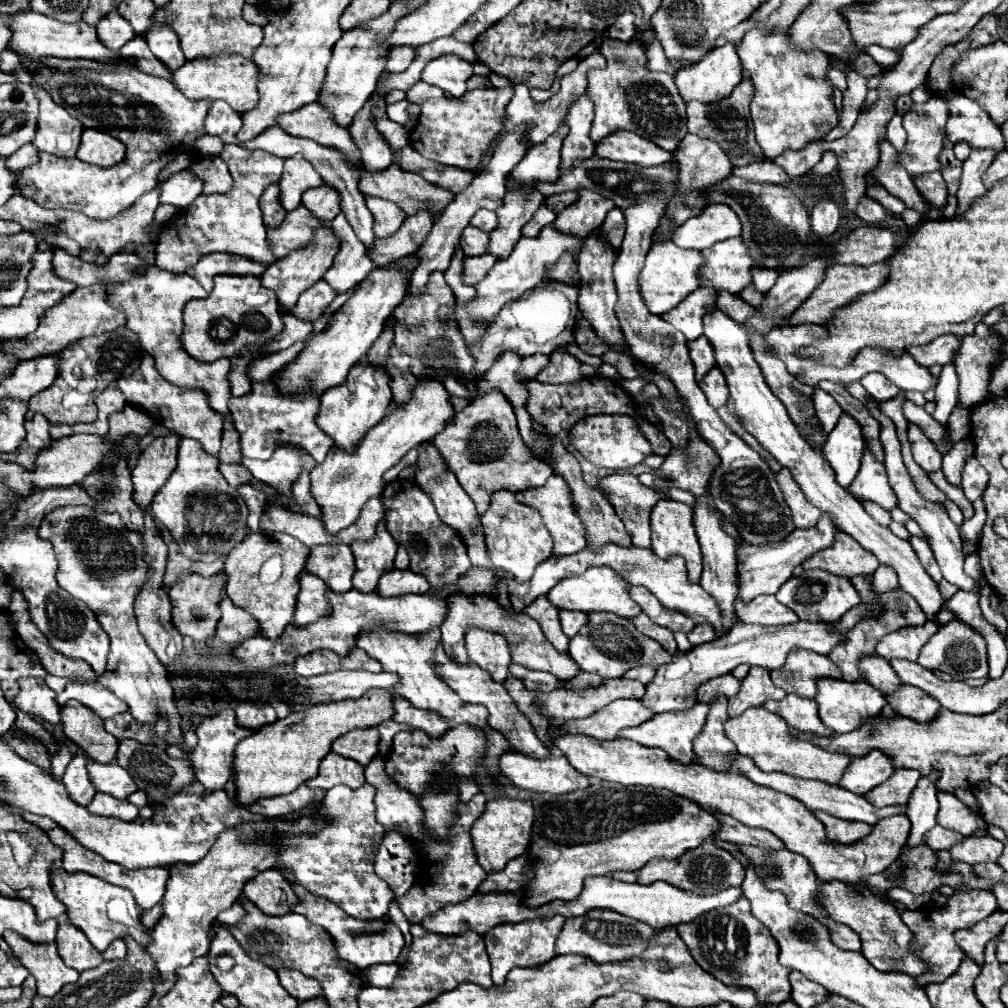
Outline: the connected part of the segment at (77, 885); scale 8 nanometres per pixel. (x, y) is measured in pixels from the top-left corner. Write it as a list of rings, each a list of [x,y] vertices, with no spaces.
[[[60,862],[52,864],[50,882],[56,898],[66,906],[66,914],[70,922],[76,928],[80,928],[94,944],[94,948],[98,948],[100,952],[106,950],[112,940],[124,936],[132,936],[142,946],[146,946],[152,940],[148,930],[140,922],[142,908],[136,904],[136,900],[132,900],[132,894],[126,888],[108,884],[86,872],[66,872]]]

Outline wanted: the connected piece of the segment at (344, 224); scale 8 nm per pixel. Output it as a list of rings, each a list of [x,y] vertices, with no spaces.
[[[344,214],[332,220],[332,230],[340,238],[340,250],[334,258],[334,264],[324,274],[324,280],[332,284],[338,294],[344,294],[358,286],[360,280],[364,280],[364,276],[368,276],[368,272],[374,268],[374,264],[368,260],[366,246],[356,240],[356,234],[352,232]]]

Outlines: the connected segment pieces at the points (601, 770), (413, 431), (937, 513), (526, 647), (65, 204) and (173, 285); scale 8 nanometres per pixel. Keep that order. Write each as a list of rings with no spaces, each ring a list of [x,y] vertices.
[[[560,736],[554,740],[554,746],[564,752],[564,756],[570,760],[570,764],[590,776],[600,778],[608,782],[618,782],[624,786],[654,786],[654,788],[666,788],[674,794],[680,794],[682,798],[688,798],[704,808],[716,810],[718,814],[726,814],[736,818],[738,822],[754,828],[764,828],[776,834],[788,850],[802,854],[812,864],[816,876],[820,882],[832,882],[840,880],[850,886],[860,886],[864,878],[882,872],[896,860],[902,846],[908,840],[910,832],[910,820],[906,814],[890,816],[880,820],[872,834],[850,845],[830,842],[824,836],[824,826],[804,804],[798,800],[792,800],[792,796],[786,796],[782,792],[776,792],[766,786],[752,784],[746,776],[738,772],[716,772],[712,768],[706,768],[702,764],[680,764],[676,760],[670,760],[666,752],[660,752],[660,748],[644,748],[642,744],[636,744],[632,740],[596,740],[590,736]]]
[[[418,378],[418,384],[412,390],[412,398],[408,400],[408,404],[394,408],[394,412],[380,420],[376,428],[370,428],[368,434],[356,444],[354,452],[332,446],[326,460],[322,464],[316,464],[310,472],[312,494],[322,506],[322,520],[326,524],[326,532],[338,534],[342,528],[354,524],[364,502],[384,490],[386,482],[382,480],[382,474],[396,466],[408,450],[432,440],[436,432],[442,432],[452,418],[454,406],[450,402],[450,392],[444,388],[444,384],[434,378]]]
[[[870,400],[870,402],[866,402],[866,408],[868,408],[868,410],[872,412],[872,416],[876,416],[876,420],[882,424],[880,440],[882,440],[884,452],[886,452],[886,462],[884,462],[884,466],[886,472],[888,472],[892,490],[894,490],[896,496],[898,496],[898,502],[900,502],[898,506],[900,506],[906,514],[910,514],[910,516],[922,526],[922,530],[926,532],[928,544],[930,544],[932,550],[934,550],[934,556],[936,556],[936,562],[938,562],[938,566],[940,566],[940,570],[942,570],[942,576],[944,576],[948,582],[956,584],[960,590],[972,590],[974,584],[976,584],[976,580],[970,578],[970,576],[966,576],[964,570],[962,570],[964,554],[962,554],[962,538],[960,538],[958,526],[948,518],[948,512],[946,512],[940,504],[926,502],[926,500],[922,500],[922,496],[918,494],[918,490],[916,490],[916,486],[914,486],[914,482],[912,482],[912,478],[910,478],[910,474],[908,474],[908,470],[906,470],[906,466],[904,466],[904,462],[902,462],[900,440],[898,440],[898,436],[896,436],[896,428],[894,428],[892,420],[878,408],[878,402],[876,402],[876,400]]]
[[[484,596],[480,600],[452,600],[452,608],[448,608],[448,620],[444,620],[444,628],[440,630],[442,632],[442,646],[448,652],[448,656],[452,656],[452,660],[460,660],[462,664],[469,661],[464,645],[464,635],[468,628],[486,628],[490,632],[500,632],[508,640],[512,662],[518,662],[524,668],[550,672],[560,680],[570,680],[580,672],[578,664],[568,654],[560,654],[546,640],[546,636],[542,634],[536,620],[532,620],[526,614],[508,612],[508,610],[500,608],[500,604],[496,600],[484,600]]]
[[[118,60],[118,64],[120,62],[122,68],[116,68],[116,72],[96,72],[88,68],[72,68],[66,72],[46,68],[50,74],[48,88],[52,100],[78,118],[80,124],[104,124],[104,132],[110,132],[125,144],[126,158],[112,168],[98,168],[76,158],[40,154],[40,162],[24,168],[18,180],[20,192],[32,196],[40,206],[78,210],[90,218],[108,220],[150,192],[158,184],[158,174],[164,164],[168,164],[174,154],[190,152],[192,142],[204,134],[208,102],[192,102],[182,96],[182,92],[176,92],[170,80],[148,76],[126,60]]]
[[[156,266],[152,268],[140,268],[140,272],[126,282],[112,282],[104,284],[108,302],[126,314],[126,326],[138,334],[140,346],[144,352],[148,352],[154,362],[156,370],[170,380],[172,384],[180,388],[198,388],[208,394],[208,404],[212,410],[216,410],[220,416],[230,416],[230,410],[226,406],[230,398],[230,384],[226,380],[230,370],[230,358],[220,358],[216,362],[202,362],[192,358],[180,342],[180,334],[184,328],[182,322],[182,310],[186,302],[208,298],[208,292],[188,274],[172,274],[166,270],[160,270]]]

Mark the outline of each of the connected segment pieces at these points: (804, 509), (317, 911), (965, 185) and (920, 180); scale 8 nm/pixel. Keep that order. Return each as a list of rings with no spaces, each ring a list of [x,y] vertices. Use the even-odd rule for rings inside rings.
[[[782,468],[776,474],[776,482],[784,494],[786,504],[792,510],[792,520],[796,528],[812,528],[818,518],[820,518],[820,510],[812,504],[808,504],[808,500],[804,500],[804,492],[800,492],[800,486],[796,484],[796,480],[792,480],[792,472],[788,472],[788,468]]]
[[[292,884],[294,892],[298,896],[298,902],[292,904],[292,912],[306,916],[310,922],[320,924],[334,940],[336,940],[336,950],[338,956],[350,964],[354,964],[356,968],[364,970],[372,964],[396,964],[402,948],[404,948],[404,938],[402,932],[398,930],[398,926],[386,918],[386,930],[384,932],[376,932],[372,936],[368,936],[366,932],[360,932],[360,928],[364,928],[364,920],[352,920],[352,916],[344,914],[342,910],[336,908],[336,904],[332,904],[330,900],[316,896],[312,892],[308,892],[304,886],[300,884]]]
[[[972,150],[968,160],[962,164],[962,184],[958,190],[958,214],[964,212],[970,202],[978,196],[984,194],[984,184],[982,184],[982,174],[986,168],[992,164],[996,152],[990,150]]]
[[[940,170],[924,174],[924,176],[916,176],[914,184],[918,188],[918,192],[934,206],[934,208],[944,208],[946,200],[948,200],[948,190],[944,184],[944,178],[940,174]]]

